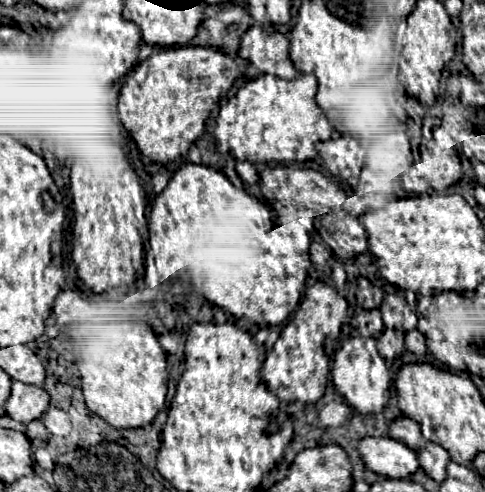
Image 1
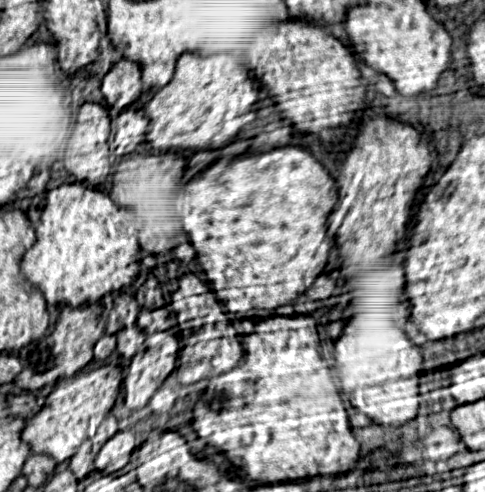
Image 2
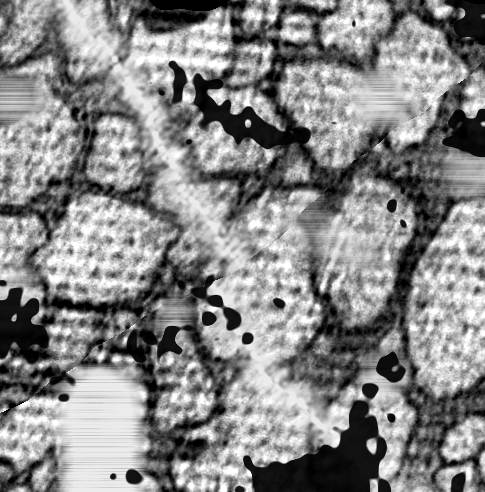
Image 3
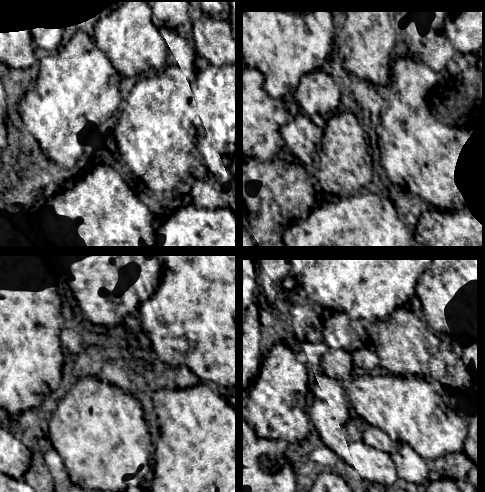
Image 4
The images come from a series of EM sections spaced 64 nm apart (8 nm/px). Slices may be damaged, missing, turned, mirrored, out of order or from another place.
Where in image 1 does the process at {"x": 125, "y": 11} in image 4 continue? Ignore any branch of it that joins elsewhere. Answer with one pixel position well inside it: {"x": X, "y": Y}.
{"x": 166, "y": 16}

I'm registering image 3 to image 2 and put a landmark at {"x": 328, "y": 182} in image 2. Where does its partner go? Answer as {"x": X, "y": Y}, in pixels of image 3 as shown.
{"x": 310, "y": 245}

